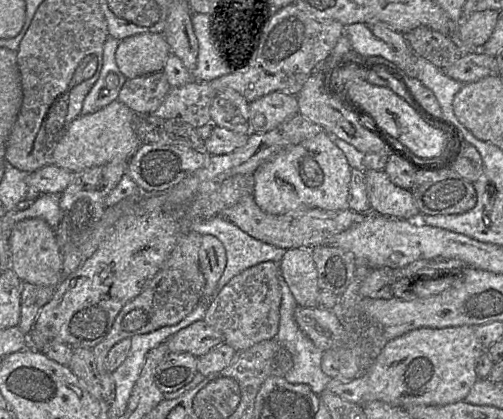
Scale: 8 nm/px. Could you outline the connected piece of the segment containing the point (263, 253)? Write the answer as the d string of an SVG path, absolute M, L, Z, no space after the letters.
M222 215L192 226L189 232L195 231L203 235L213 235L223 244L227 263L220 277L215 295L236 275L245 269L265 261L278 263L285 249L259 241Z

